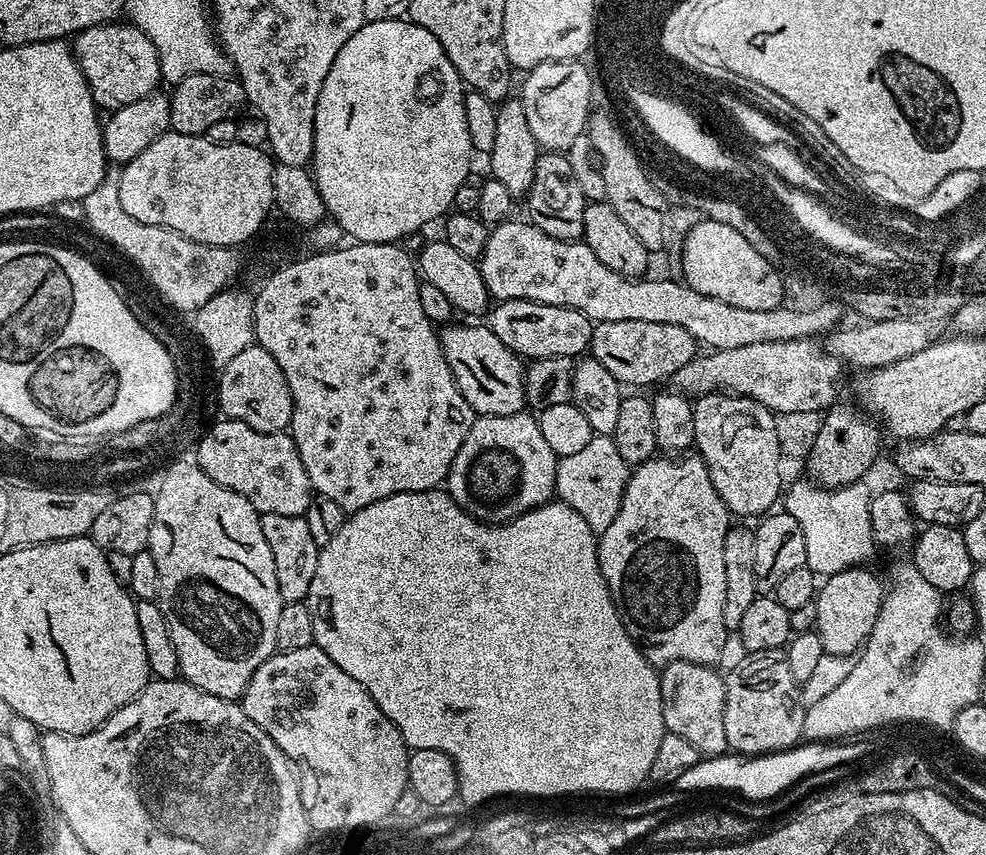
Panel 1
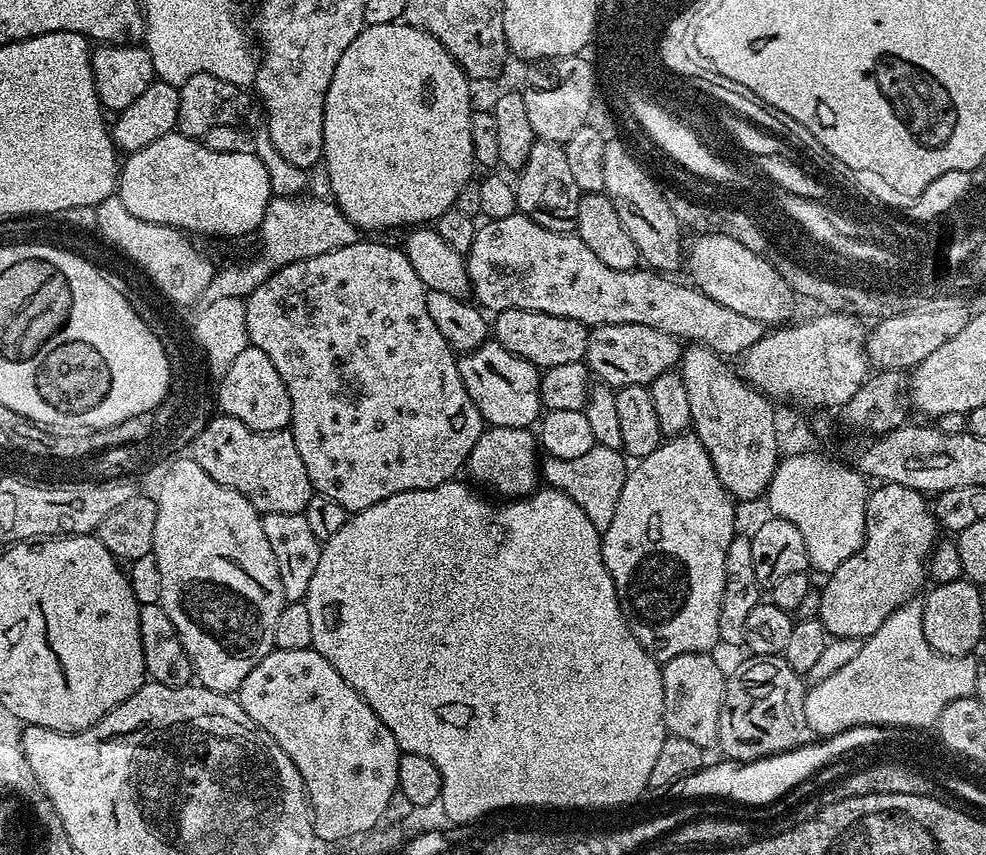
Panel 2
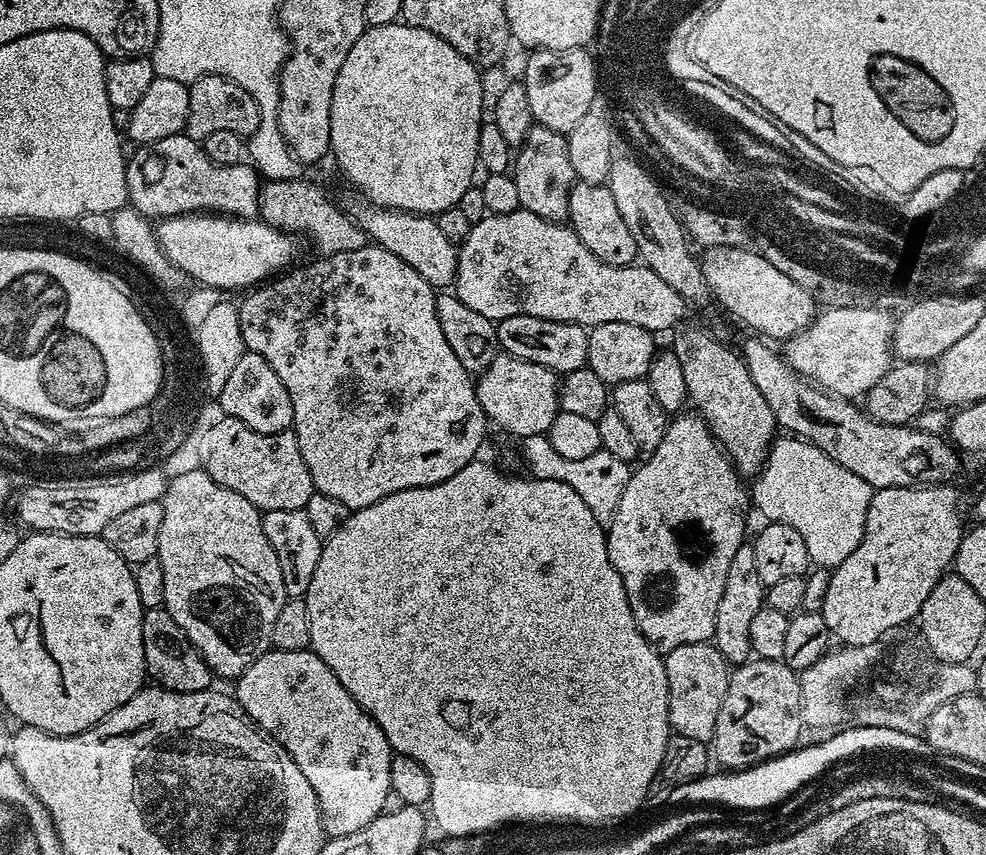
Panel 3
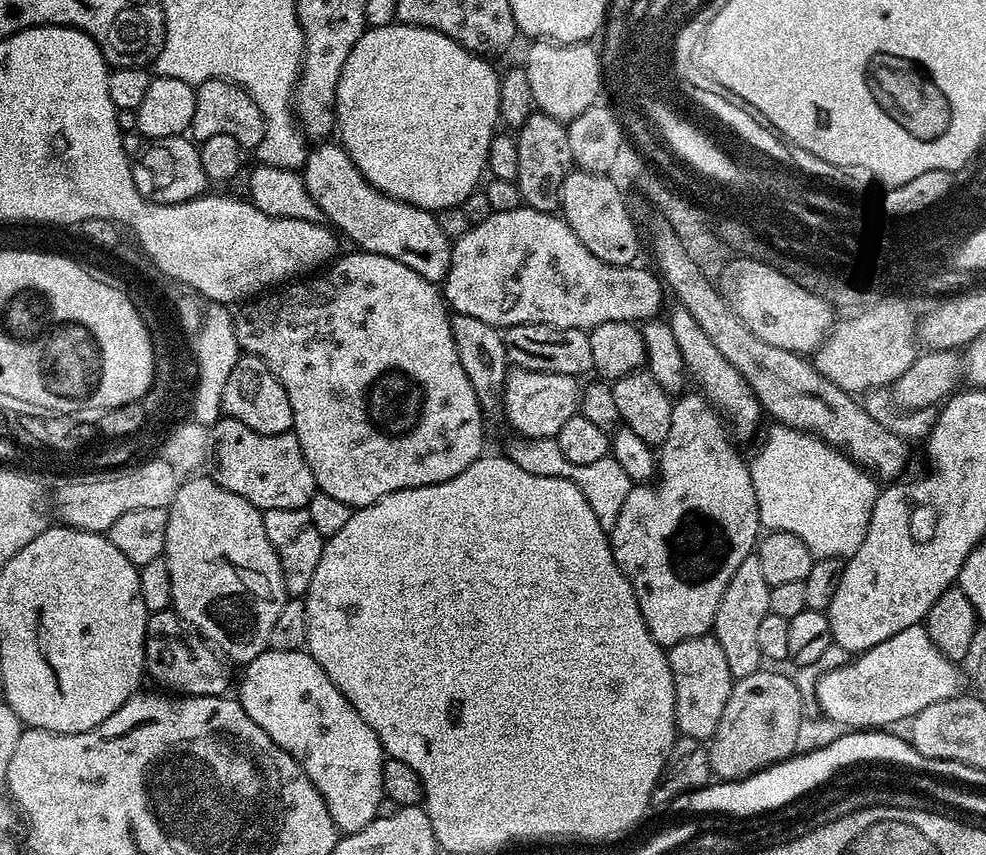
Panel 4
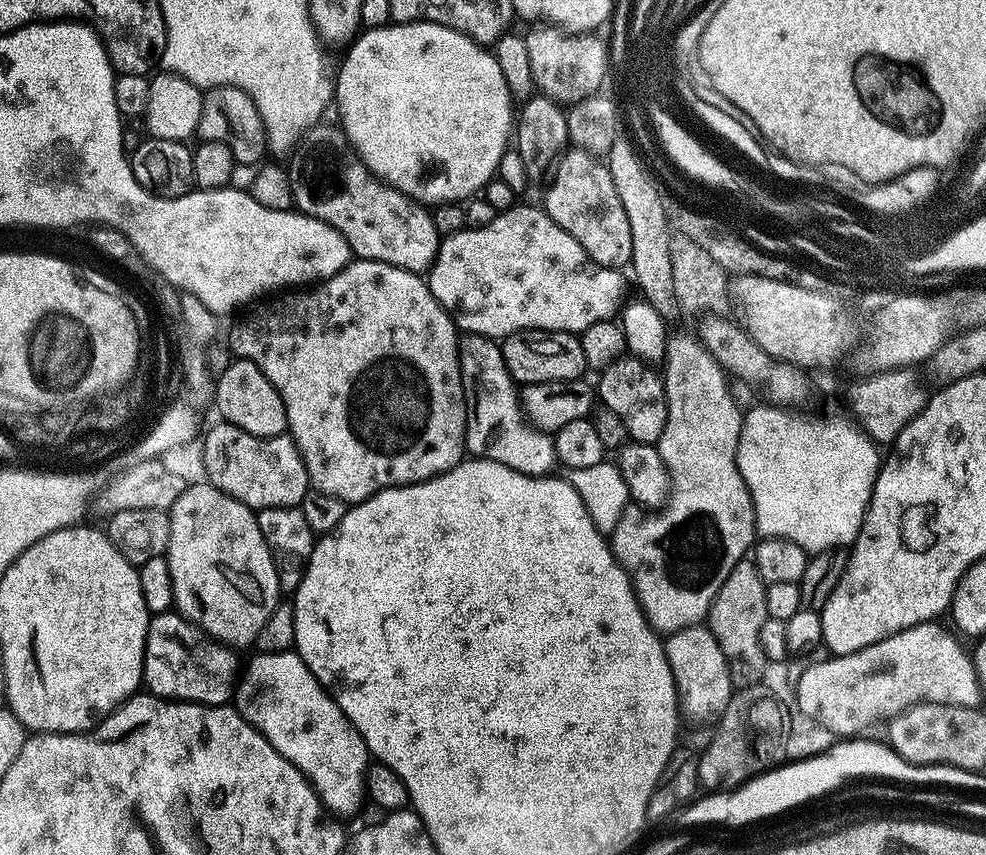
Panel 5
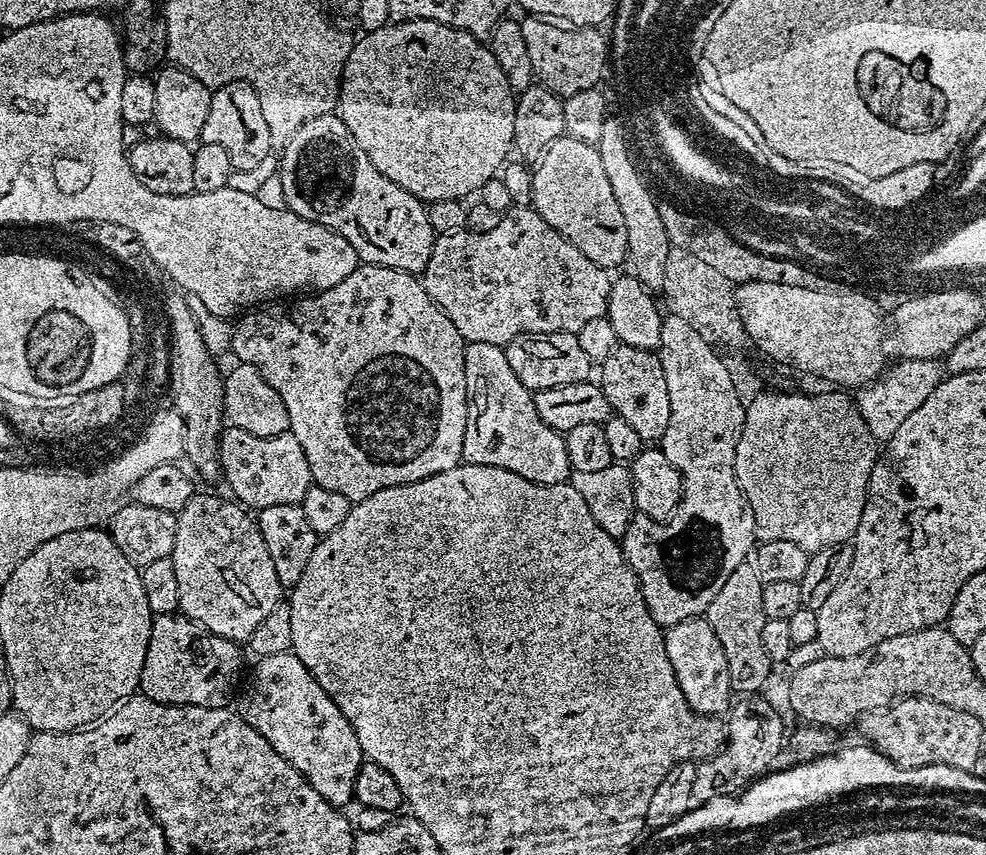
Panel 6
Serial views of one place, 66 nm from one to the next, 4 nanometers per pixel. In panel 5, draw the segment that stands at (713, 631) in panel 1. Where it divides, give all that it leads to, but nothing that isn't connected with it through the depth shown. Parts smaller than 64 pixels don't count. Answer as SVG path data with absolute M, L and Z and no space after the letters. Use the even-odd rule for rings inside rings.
M669 335L668 345L664 351L662 361L662 379L664 381L664 393L668 399L668 413L666 414L666 426L662 430L662 438L659 442L660 457L668 471L668 483L670 491L663 505L655 510L645 510L640 506L629 506L625 508L622 518L614 526L610 533L610 543L612 552L616 555L616 560L624 567L632 581L632 589L636 591L636 601L640 603L640 608L644 612L644 617L657 634L671 634L683 628L694 628L703 625L708 618L708 611L726 578L730 578L730 570L738 566L740 560L749 555L750 549L757 543L758 533L756 530L756 515L754 514L754 502L750 498L750 490L738 470L736 461L736 451L740 441L740 428L744 425L742 408L736 405L736 400L732 397L732 392L728 389L729 377L718 361L704 348L699 339L692 336Z

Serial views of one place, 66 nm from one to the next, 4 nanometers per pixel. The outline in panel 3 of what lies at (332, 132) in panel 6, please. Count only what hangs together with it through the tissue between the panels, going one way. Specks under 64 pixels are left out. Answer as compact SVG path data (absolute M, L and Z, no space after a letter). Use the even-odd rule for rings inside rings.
M363 206L354 212L354 219L358 227L368 235L369 241L377 248L390 250L390 254L398 254L406 266L418 270L426 283L433 289L444 290L456 278L457 245L444 237L442 230L438 230L435 219L431 215L418 212L397 212L391 208L377 208Z

